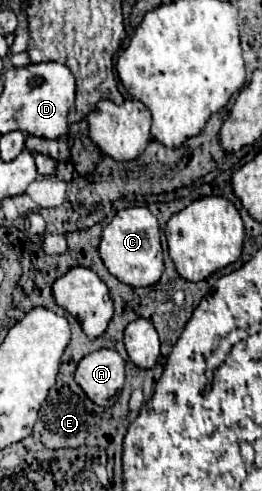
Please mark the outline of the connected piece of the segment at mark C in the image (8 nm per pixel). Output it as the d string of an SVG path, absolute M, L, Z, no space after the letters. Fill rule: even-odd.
M128 207L128 209L118 211L114 215L114 219L102 229L98 253L100 253L106 269L116 279L120 279L132 287L154 285L164 271L158 221L146 207Z

